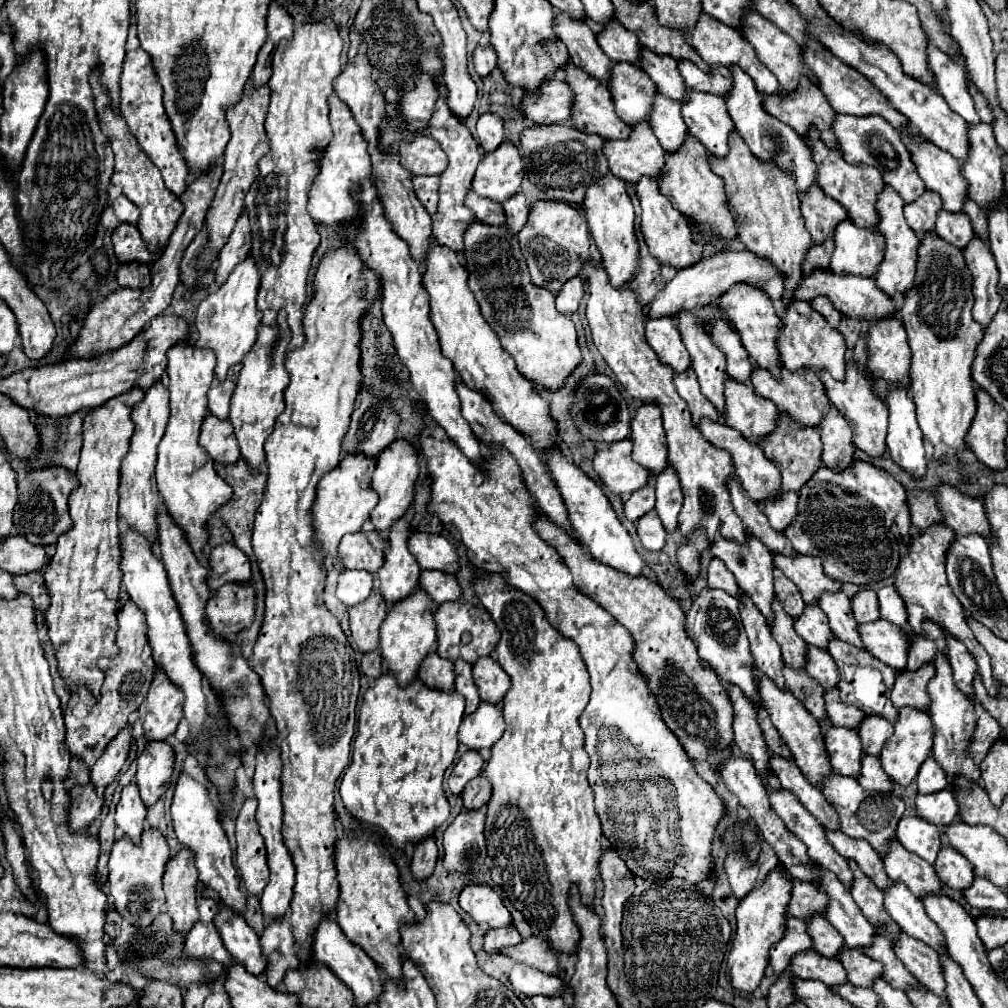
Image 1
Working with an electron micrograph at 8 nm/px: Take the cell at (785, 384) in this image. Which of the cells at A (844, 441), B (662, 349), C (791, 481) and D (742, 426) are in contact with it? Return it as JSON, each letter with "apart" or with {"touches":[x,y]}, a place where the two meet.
{"A":{"touches":[824,416]},"B":"apart","C":{"touches":[794,423]},"D":{"touches":[765,398]}}

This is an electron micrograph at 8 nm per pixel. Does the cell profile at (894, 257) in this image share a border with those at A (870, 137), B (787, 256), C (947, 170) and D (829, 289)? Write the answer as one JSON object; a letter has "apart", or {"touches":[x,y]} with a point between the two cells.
{"A":{"touches":[897,193]},"B":"apart","C":"apart","D":{"touches":[880,289]}}

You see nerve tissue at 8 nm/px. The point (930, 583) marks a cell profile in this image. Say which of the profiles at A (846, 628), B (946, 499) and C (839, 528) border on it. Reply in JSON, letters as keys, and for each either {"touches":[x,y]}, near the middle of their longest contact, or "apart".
{"A":"apart","B":{"touches":[950,528]},"C":{"touches":[899,552]}}

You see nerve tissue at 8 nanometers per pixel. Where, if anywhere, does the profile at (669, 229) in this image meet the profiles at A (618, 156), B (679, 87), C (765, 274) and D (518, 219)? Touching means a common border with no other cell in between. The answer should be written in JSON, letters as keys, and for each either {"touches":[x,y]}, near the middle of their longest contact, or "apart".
{"A":{"touches":[647,177]},"B":"apart","C":{"touches":[692,265]},"D":"apart"}

